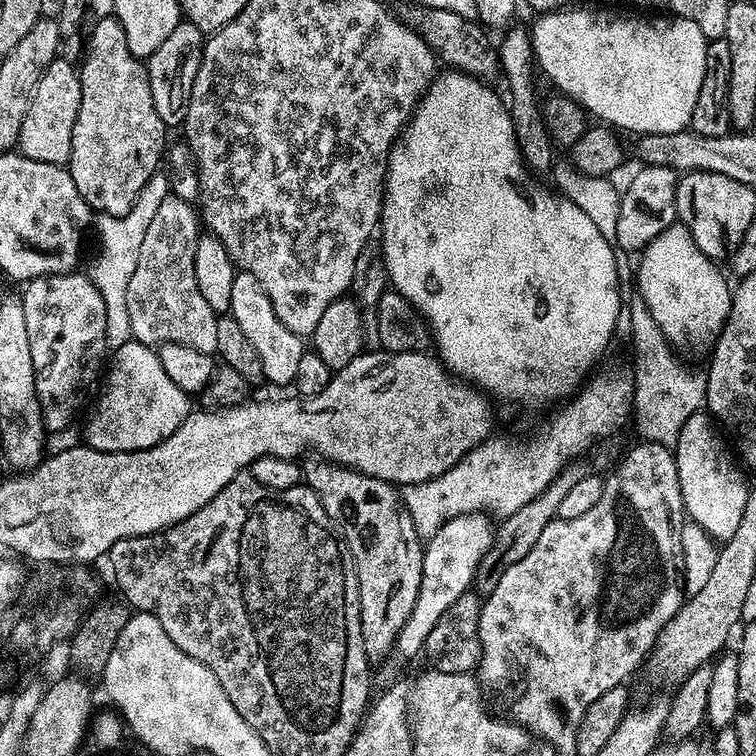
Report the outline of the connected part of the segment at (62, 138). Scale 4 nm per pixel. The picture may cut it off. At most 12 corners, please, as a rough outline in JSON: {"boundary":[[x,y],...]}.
{"boundary":[[52,60],[22,118],[20,155],[67,165],[82,86]]}

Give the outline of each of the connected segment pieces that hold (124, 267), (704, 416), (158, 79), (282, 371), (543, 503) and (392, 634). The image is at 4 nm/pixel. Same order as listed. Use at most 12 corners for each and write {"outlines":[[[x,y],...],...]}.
{"outlines":[[[158,170],[121,216],[97,215],[86,268],[106,302],[109,349],[132,339],[126,286],[162,198]],[[701,410],[674,447],[683,511],[734,538],[750,487]],[[181,22],[147,57],[154,110],[186,118],[205,33]],[[237,271],[228,312],[262,358],[264,380],[291,385],[306,350],[278,322],[258,278]],[[591,462],[565,464],[552,484],[495,529],[474,588],[490,595],[510,565],[526,558],[562,498]],[[303,461],[348,544],[369,665],[393,655],[425,545],[397,485]]]}

